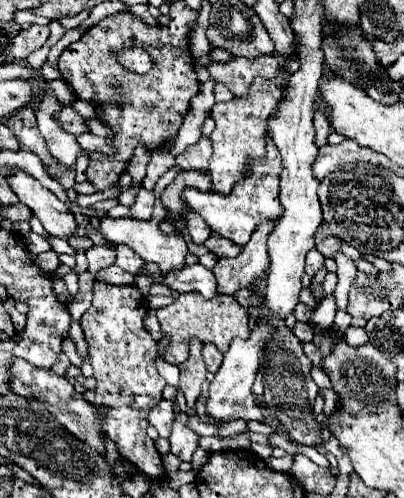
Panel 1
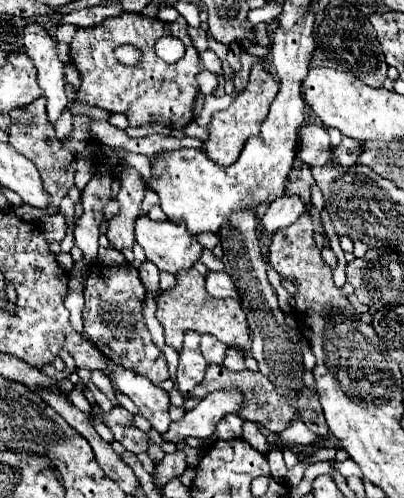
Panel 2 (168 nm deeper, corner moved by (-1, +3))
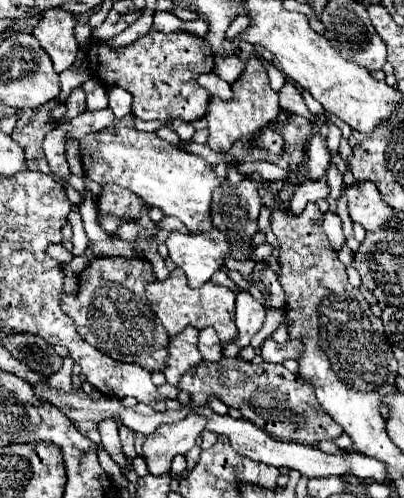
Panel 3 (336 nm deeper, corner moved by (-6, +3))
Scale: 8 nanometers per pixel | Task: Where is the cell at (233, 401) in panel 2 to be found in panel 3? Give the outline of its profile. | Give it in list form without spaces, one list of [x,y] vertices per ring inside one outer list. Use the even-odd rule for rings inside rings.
[[[190,414],[176,424],[160,424],[144,442],[142,458],[146,460],[148,474],[162,476],[170,472],[170,462],[178,454],[188,454],[202,434],[206,418]]]

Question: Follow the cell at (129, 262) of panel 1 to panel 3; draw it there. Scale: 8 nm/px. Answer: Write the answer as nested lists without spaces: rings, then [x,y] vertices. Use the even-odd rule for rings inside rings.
[[[98,212],[98,224],[100,224],[100,228],[106,230],[108,234],[116,234],[116,230],[118,230],[120,224],[122,224],[122,220],[120,220],[118,216],[114,216],[114,214],[100,214],[100,212]]]

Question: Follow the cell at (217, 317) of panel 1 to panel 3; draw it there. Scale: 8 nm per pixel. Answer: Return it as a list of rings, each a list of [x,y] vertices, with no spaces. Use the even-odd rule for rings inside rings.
[[[174,270],[170,272],[170,276],[166,280],[154,280],[146,286],[146,296],[156,312],[156,316],[160,318],[162,326],[166,328],[166,332],[170,336],[178,334],[180,330],[184,330],[186,326],[194,326],[198,330],[206,328],[206,326],[212,326],[216,328],[218,332],[218,338],[228,344],[236,338],[238,330],[236,330],[236,324],[234,324],[234,292],[224,288],[224,286],[218,286],[214,282],[206,282],[202,288],[198,290],[192,290],[186,282],[186,276],[182,274],[182,270]]]

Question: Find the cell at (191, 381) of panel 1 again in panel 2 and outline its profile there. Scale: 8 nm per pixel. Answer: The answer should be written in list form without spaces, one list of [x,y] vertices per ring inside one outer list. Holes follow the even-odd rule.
[[[187,332],[183,348],[179,352],[179,368],[177,368],[177,382],[179,390],[185,398],[191,398],[193,388],[201,382],[207,370],[207,362],[201,356],[199,350],[199,334],[197,332]]]

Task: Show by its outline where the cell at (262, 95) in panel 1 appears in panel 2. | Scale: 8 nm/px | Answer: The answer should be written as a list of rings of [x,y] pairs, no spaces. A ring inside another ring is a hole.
[[[253,64],[247,88],[243,92],[239,92],[239,96],[231,102],[231,106],[227,110],[215,112],[213,120],[209,124],[209,138],[203,144],[203,150],[217,166],[231,166],[233,162],[237,162],[247,138],[259,134],[259,126],[265,120],[269,106],[275,100],[277,92],[279,92],[277,80],[267,70],[263,70],[261,64]]]

